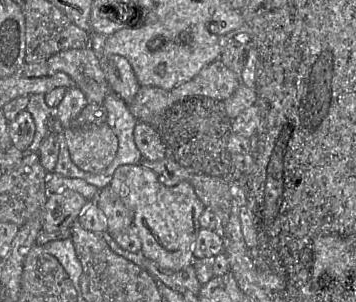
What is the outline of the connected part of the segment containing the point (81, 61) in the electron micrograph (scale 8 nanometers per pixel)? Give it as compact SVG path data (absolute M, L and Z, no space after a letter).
M90 46L58 52L48 57L46 62L52 70L69 75L89 103L103 104L111 91Z

